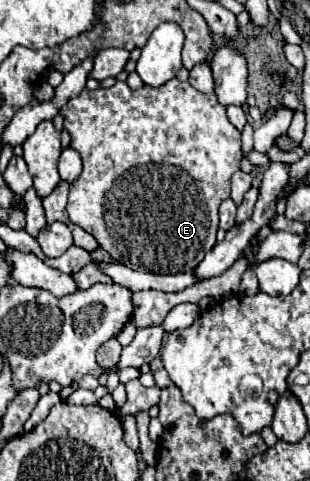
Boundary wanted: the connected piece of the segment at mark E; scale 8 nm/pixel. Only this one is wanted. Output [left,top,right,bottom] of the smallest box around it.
[60,77,242,275]

